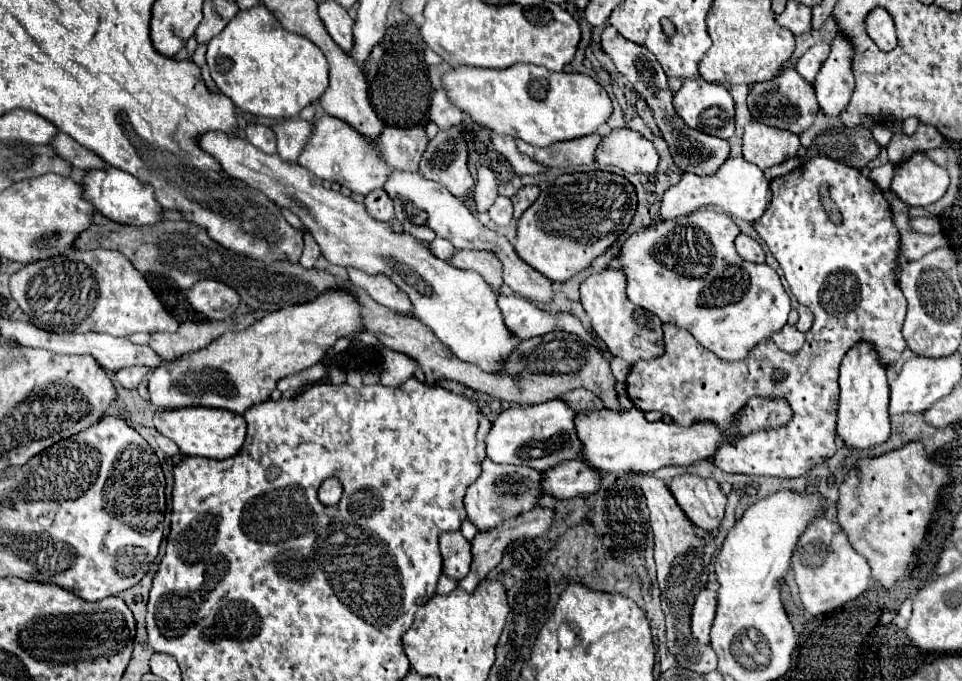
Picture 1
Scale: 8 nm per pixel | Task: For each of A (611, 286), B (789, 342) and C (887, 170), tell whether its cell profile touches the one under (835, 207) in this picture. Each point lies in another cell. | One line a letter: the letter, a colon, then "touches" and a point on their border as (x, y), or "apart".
A: touches (660, 355)
B: touches (788, 352)
C: touches (876, 185)

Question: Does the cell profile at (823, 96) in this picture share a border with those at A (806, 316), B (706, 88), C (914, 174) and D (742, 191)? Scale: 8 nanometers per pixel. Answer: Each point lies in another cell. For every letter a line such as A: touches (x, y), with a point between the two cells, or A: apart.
A: apart
B: apart
C: apart
D: apart

